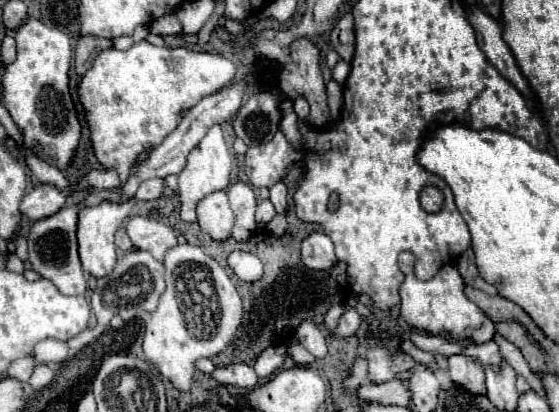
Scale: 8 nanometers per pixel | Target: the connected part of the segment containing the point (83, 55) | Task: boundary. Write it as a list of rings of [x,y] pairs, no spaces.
[[[85,35],[79,39],[77,47],[75,47],[75,71],[79,75],[83,75],[95,61],[95,57],[107,49],[113,47],[111,39],[103,39],[103,37],[93,37],[93,35]]]

